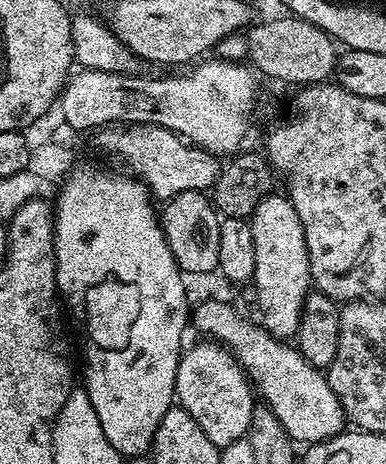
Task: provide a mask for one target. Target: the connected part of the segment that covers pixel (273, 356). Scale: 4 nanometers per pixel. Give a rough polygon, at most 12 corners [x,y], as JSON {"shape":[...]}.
{"shape":[[223,300],[193,328],[235,355],[303,446],[338,436],[343,407],[298,347]]}

